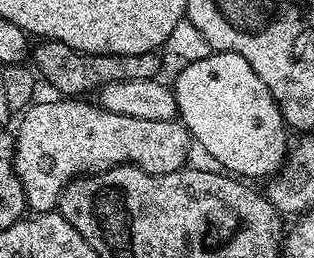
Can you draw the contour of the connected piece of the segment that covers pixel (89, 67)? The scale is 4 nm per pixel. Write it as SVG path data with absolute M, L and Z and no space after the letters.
M42 40L37 43L32 50L32 66L35 71L51 86L54 90L59 90L57 93L62 96L86 96L91 92L101 90L104 84L112 84L120 80L148 80L149 78L158 78L162 62L157 57L157 53L151 52L148 54L85 54L76 48L72 48L63 42L51 42Z

